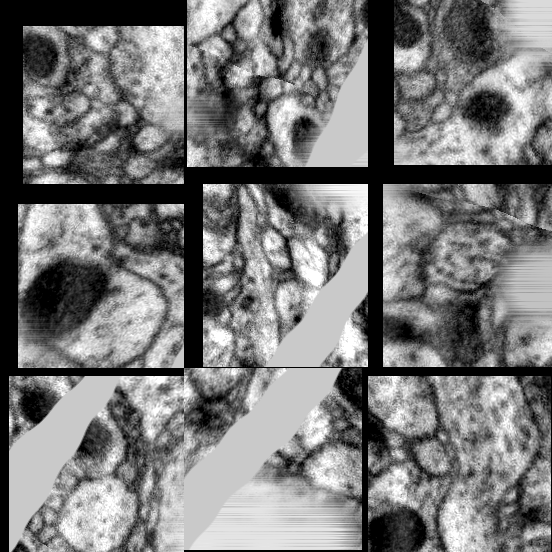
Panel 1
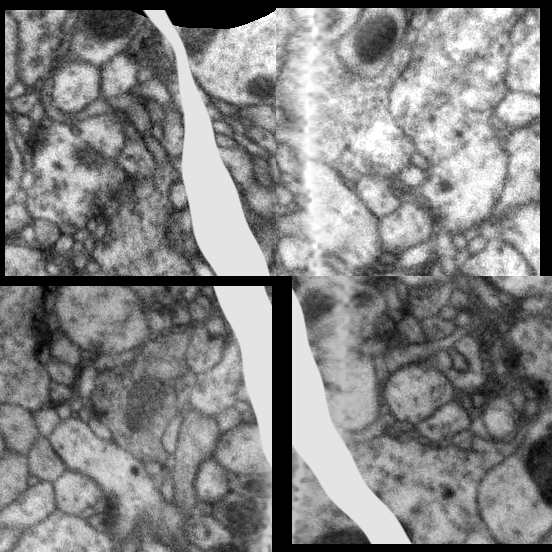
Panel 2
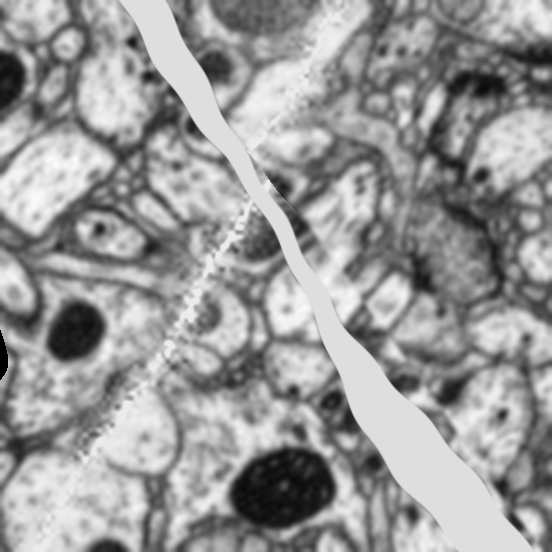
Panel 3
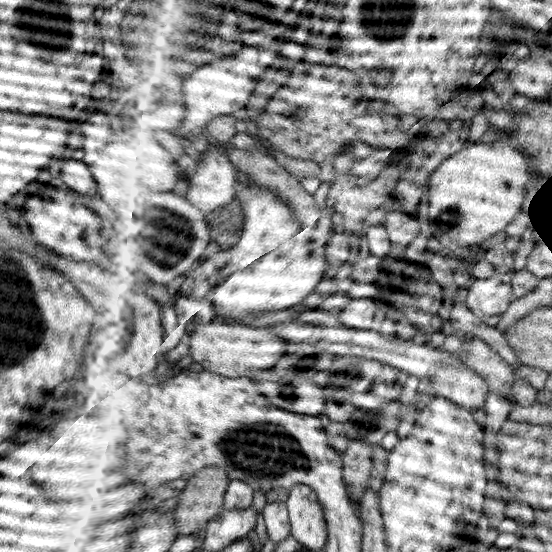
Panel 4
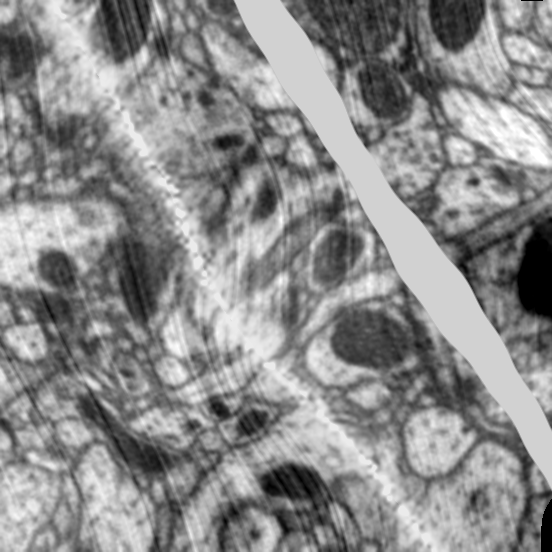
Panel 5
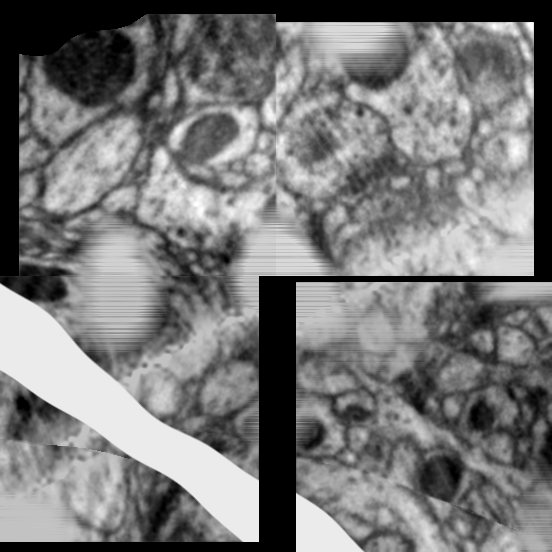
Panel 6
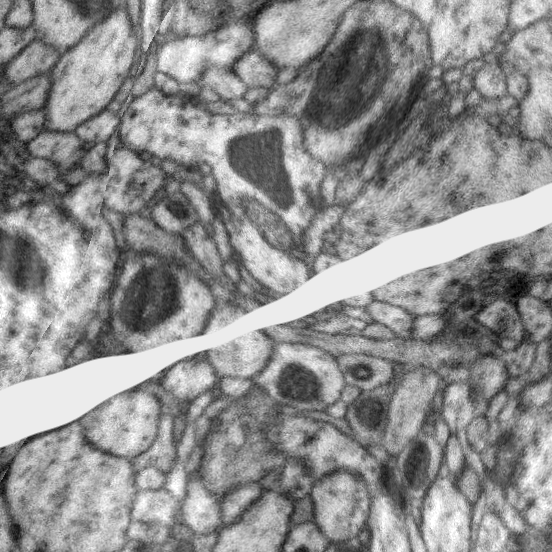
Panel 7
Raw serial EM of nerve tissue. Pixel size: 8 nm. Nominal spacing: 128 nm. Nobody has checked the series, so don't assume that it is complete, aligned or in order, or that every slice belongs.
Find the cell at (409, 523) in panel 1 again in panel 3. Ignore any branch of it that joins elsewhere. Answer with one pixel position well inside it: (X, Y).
(52, 87)

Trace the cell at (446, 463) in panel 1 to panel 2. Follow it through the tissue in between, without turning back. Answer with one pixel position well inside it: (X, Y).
(517, 110)

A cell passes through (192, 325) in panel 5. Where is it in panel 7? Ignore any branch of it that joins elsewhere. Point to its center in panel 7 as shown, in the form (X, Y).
(389, 316)

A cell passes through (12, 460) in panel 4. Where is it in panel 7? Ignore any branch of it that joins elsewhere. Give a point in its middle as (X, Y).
(123, 423)

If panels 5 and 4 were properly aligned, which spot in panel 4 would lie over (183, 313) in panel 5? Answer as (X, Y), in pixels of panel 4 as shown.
(357, 251)

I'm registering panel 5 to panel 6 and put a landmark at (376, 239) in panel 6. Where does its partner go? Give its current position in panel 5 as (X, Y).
(132, 204)

